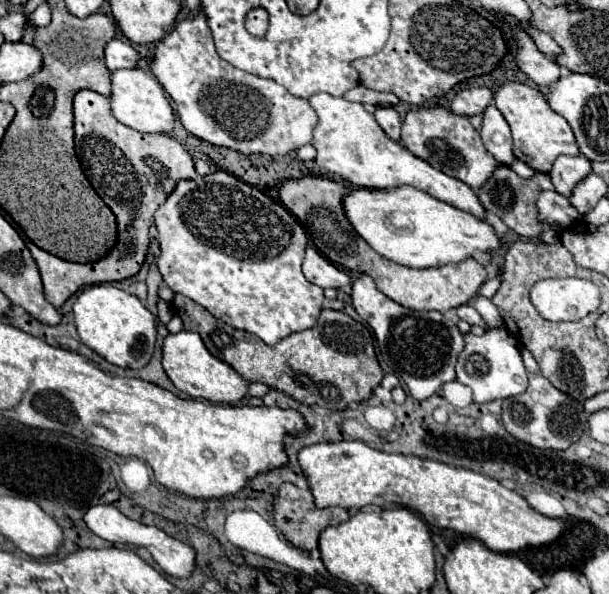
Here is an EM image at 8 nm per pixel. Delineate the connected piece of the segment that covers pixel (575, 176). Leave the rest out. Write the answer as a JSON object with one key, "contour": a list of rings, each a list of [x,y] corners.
{"contour":[[[559,155],[553,163],[553,169],[549,173],[555,191],[569,197],[573,187],[583,181],[591,173],[591,161],[583,155],[569,157],[569,155]]]}

